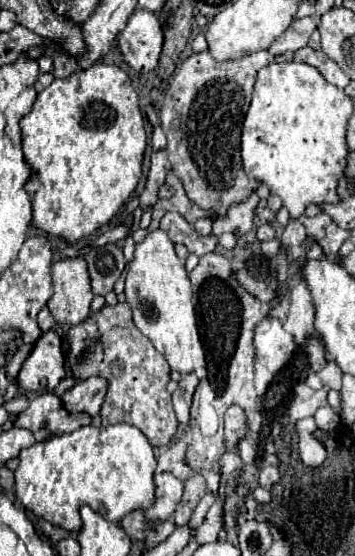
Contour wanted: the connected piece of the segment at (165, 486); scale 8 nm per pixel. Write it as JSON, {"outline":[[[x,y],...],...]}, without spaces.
{"outline":[[[157,473],[155,485],[157,485],[157,493],[155,493],[157,499],[149,509],[145,509],[145,517],[151,525],[157,519],[167,521],[183,495],[183,481],[177,479],[173,473]]]}

